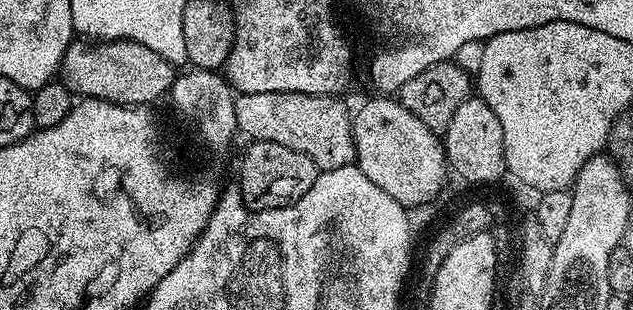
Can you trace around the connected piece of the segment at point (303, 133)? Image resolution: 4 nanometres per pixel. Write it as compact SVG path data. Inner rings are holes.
M275 91L274 93L237 94L234 105L237 118L237 132L242 136L249 135L249 140L274 141L278 145L286 145L286 149L294 149L310 161L320 171L351 167L356 161L356 146L352 136L352 115L350 107L343 103L343 98L334 95L311 95L310 93L290 93L289 91Z

